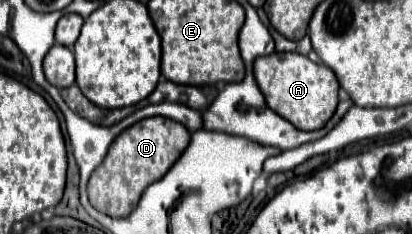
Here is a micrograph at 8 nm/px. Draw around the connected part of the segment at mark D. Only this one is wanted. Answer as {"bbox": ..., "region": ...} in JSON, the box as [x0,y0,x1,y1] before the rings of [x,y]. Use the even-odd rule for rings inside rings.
{"bbox":[88,116,190,218],"region":[[[152,116],[126,128],[112,144],[102,164],[92,172],[88,180],[90,204],[112,218],[128,216],[142,192],[156,180],[160,180],[168,168],[178,160],[190,142],[190,132],[176,120],[164,116]]]}

